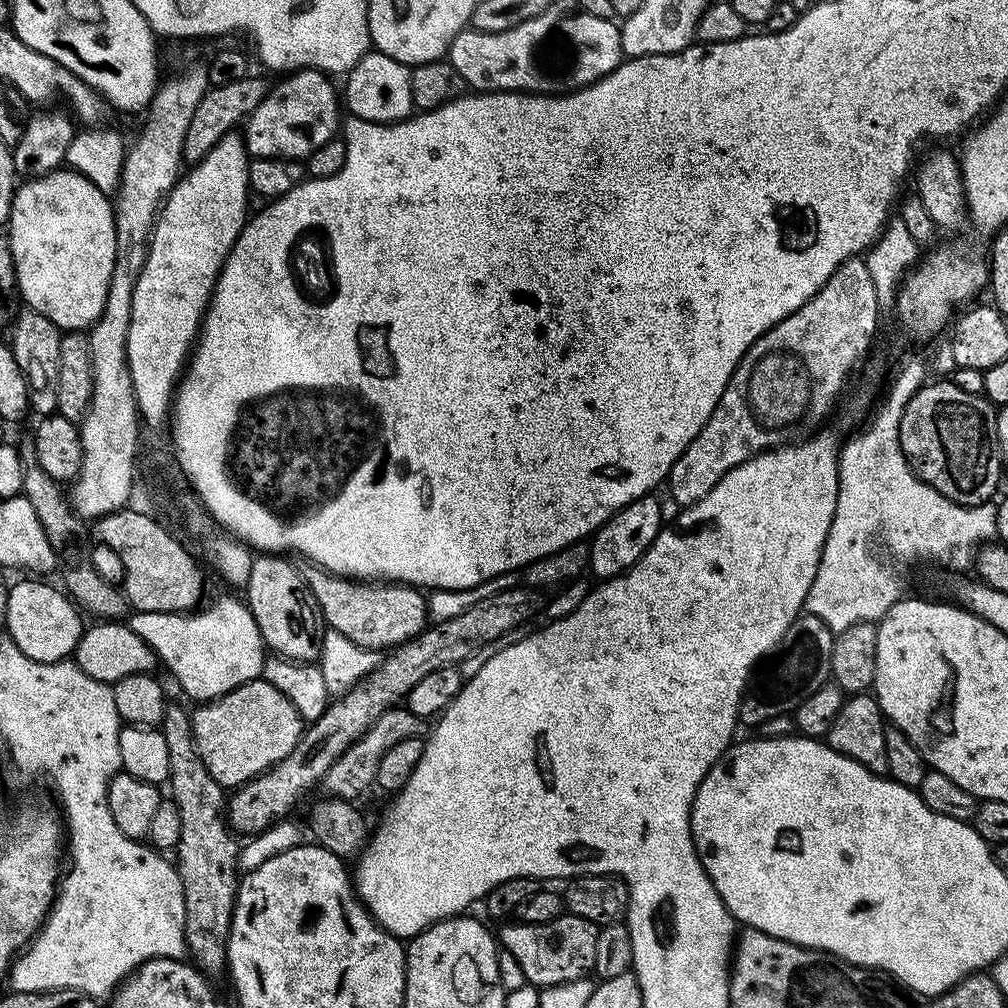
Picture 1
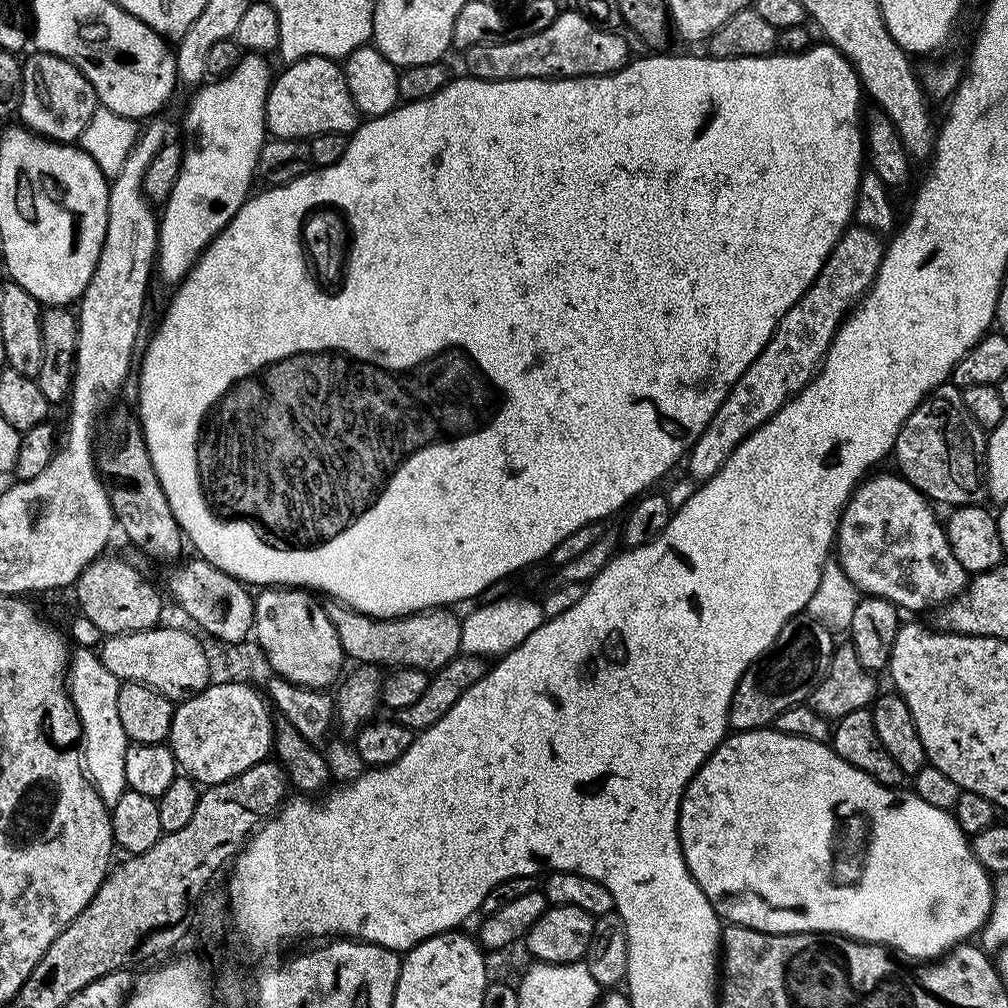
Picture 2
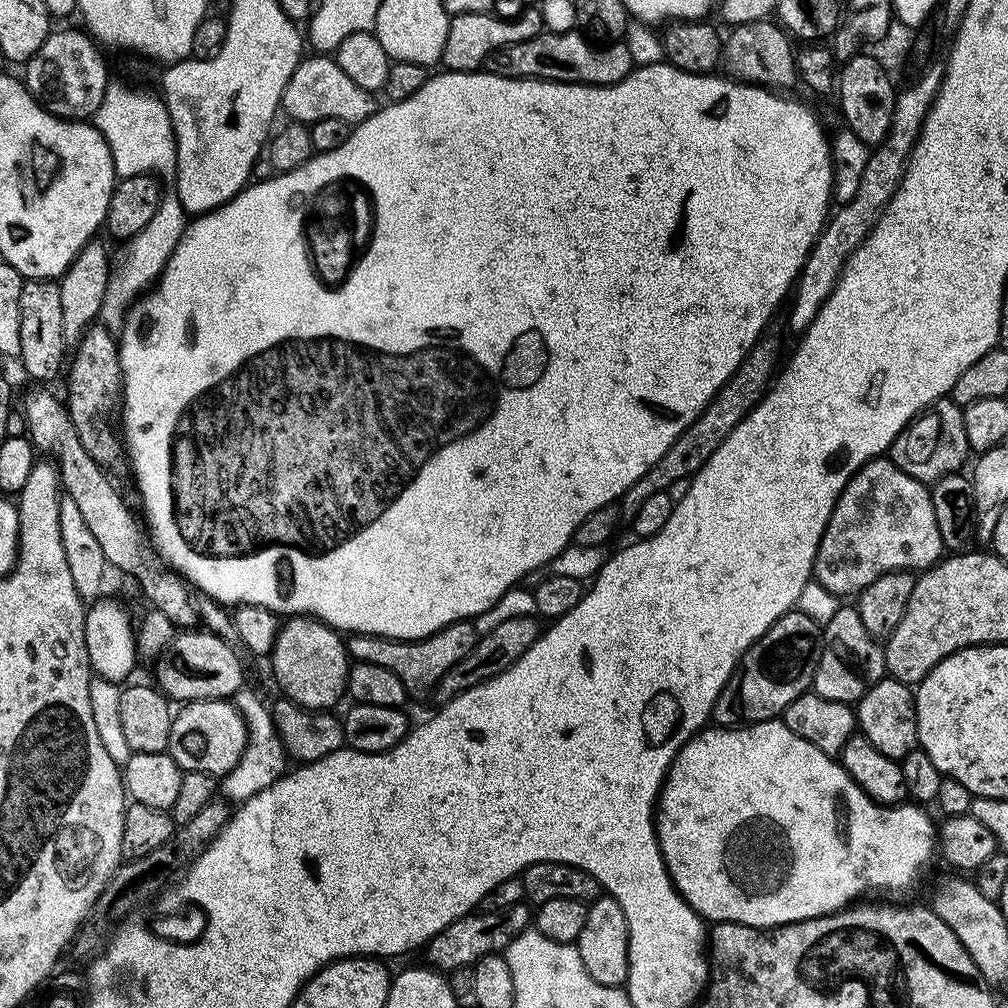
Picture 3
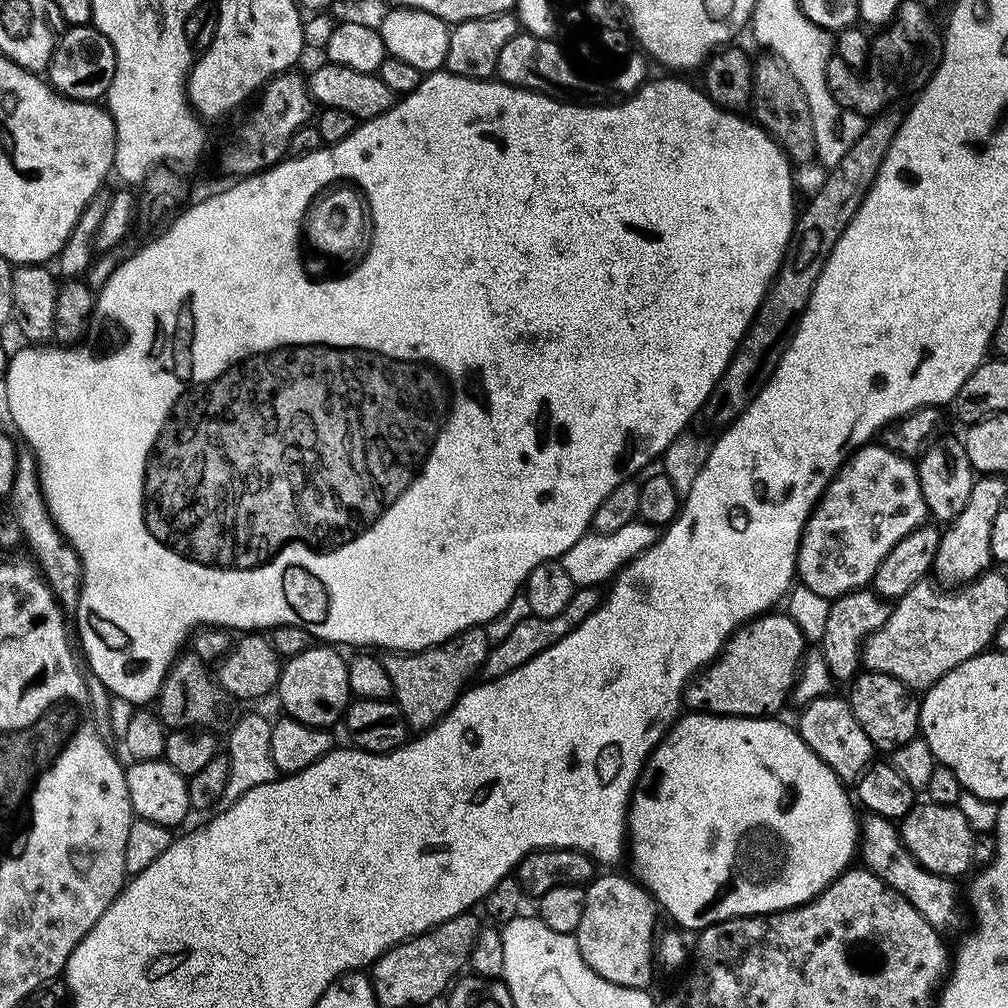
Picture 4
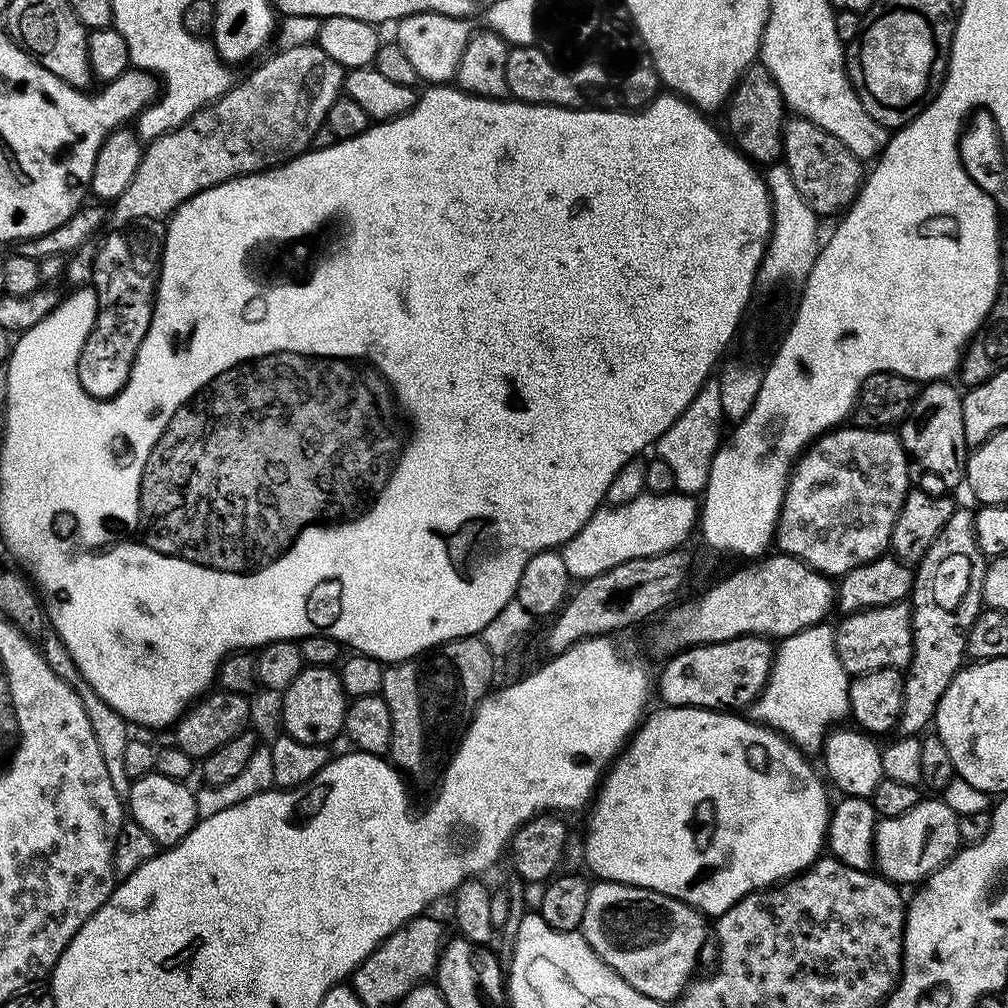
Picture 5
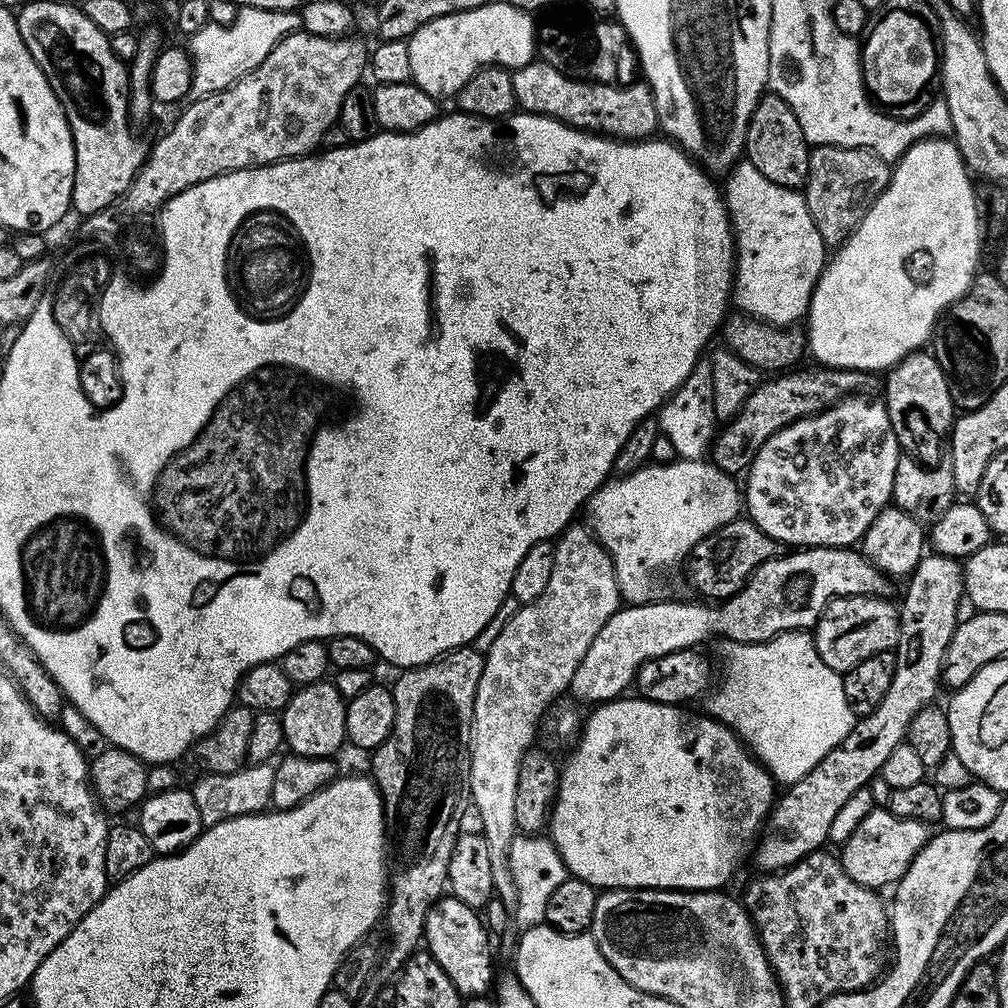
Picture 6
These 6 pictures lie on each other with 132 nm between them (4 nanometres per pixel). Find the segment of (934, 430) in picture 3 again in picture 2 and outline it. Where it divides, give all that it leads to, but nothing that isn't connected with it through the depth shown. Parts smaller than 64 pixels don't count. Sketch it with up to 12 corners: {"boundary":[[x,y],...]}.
{"boundary":[[940,384],[896,435],[899,475],[937,505],[985,495],[985,429]]}

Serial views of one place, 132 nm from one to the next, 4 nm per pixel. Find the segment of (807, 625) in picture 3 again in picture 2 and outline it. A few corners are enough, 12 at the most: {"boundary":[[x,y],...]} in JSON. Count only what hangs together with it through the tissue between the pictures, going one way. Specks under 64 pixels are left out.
{"boundary":[[806,614],[742,674],[729,725],[767,728],[828,675],[833,633]]}

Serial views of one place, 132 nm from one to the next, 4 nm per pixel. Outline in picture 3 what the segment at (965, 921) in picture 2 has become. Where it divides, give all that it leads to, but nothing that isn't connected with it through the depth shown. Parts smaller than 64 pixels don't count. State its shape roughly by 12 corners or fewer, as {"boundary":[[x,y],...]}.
{"boundary":[[783,719],[708,726],[656,805],[708,922],[900,892],[938,848]]}

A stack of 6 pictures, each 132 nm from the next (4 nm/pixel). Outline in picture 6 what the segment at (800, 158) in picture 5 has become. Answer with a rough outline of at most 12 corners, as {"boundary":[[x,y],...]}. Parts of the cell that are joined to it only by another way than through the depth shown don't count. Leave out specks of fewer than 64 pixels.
{"boundary":[[812,148],[802,195],[839,246],[892,168],[866,148]]}

